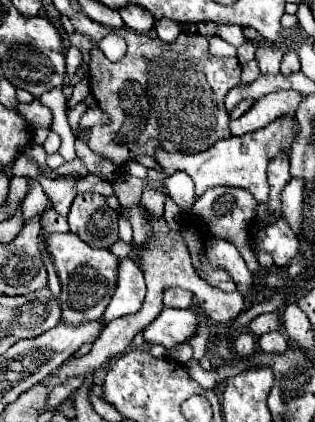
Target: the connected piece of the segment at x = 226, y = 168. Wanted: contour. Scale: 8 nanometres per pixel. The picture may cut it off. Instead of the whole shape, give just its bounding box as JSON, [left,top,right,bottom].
[155,115,295,203]

